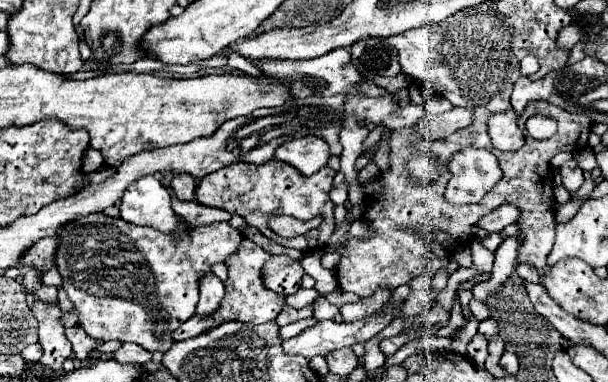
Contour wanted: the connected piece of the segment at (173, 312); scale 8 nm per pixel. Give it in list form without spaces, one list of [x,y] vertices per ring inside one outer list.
[[[91,214],[57,230],[61,246],[57,248],[57,270],[63,276],[63,288],[79,312],[79,326],[95,340],[135,342],[149,352],[167,352],[173,346],[171,334],[195,314],[199,302],[199,278],[211,272],[211,266],[223,262],[231,250],[237,250],[243,240],[241,232],[227,222],[189,228],[181,220],[181,230],[175,236],[165,236],[147,226],[129,226],[121,218]]]

